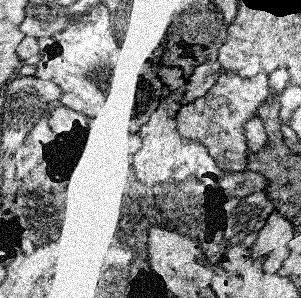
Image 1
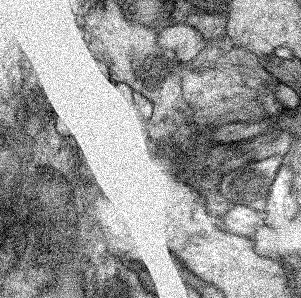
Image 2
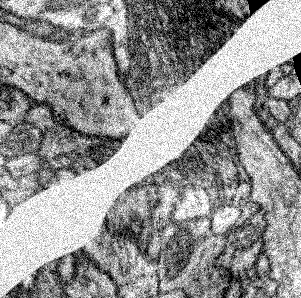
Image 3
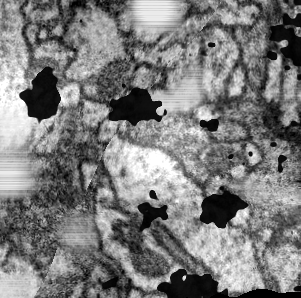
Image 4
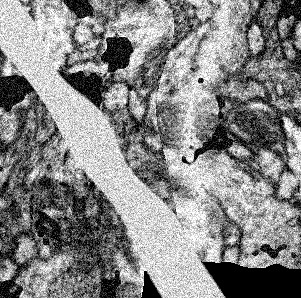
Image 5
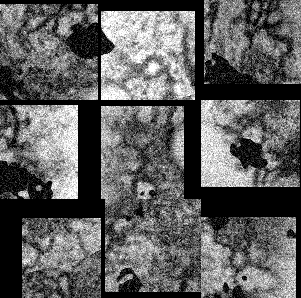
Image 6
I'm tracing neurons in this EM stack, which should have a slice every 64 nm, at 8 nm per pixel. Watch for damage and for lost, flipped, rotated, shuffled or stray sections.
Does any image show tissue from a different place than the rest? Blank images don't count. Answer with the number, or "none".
none

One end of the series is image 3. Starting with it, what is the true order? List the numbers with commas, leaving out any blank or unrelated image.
3, 4, 6, 2, 5, 1

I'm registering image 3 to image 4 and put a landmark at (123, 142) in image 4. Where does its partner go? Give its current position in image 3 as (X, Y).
(116, 129)

